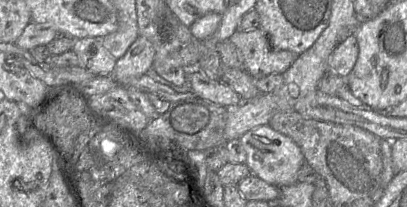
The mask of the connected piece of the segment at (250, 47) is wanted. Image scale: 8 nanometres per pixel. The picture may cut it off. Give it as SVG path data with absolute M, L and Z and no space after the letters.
M261 28L253 31L237 29L229 40L240 54L243 68L254 78L283 74L298 56L289 50L271 51L267 33Z

